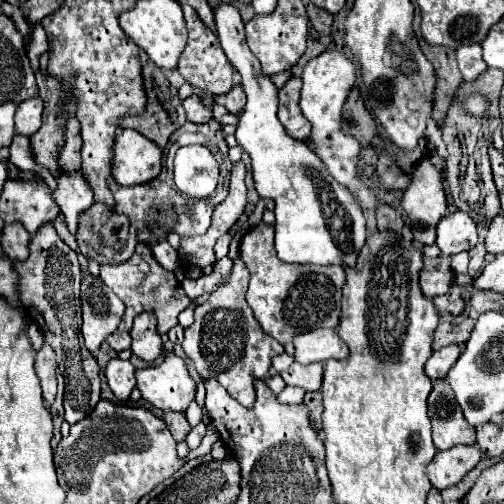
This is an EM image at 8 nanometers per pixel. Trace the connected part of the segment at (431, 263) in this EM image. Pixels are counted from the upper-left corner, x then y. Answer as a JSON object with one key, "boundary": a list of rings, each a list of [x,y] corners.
{"boundary":[[[448,256],[424,258],[424,270],[420,272],[420,288],[426,298],[446,294],[454,282],[454,272]]]}

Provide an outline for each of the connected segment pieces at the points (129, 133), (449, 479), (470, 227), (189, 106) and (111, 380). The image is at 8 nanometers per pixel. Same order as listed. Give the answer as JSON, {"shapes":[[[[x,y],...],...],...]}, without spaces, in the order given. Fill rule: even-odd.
{"shapes":[[[[126,128],[114,144],[114,180],[120,186],[136,186],[154,180],[162,170],[162,148],[146,136]]],[[[454,446],[442,452],[436,452],[434,460],[428,464],[428,476],[432,486],[444,490],[460,482],[482,458],[478,446]]],[[[454,212],[446,214],[438,222],[438,236],[436,244],[442,250],[442,254],[458,254],[464,250],[472,250],[478,244],[476,234],[476,222],[468,212]]],[[[196,94],[184,100],[184,108],[186,108],[188,120],[194,124],[206,124],[212,120],[212,108],[206,108]]],[[[114,358],[108,362],[106,366],[106,380],[108,380],[108,386],[110,390],[114,392],[114,396],[120,400],[120,402],[126,402],[130,398],[130,392],[132,388],[136,386],[136,376],[134,376],[134,366],[130,360],[120,360],[120,358]]]]}

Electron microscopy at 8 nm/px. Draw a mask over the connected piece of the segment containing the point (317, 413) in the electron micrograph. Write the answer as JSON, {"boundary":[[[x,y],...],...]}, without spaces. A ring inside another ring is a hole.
{"boundary":[[[306,392],[304,404],[310,408],[310,422],[318,432],[322,430],[322,394],[320,392]]]}

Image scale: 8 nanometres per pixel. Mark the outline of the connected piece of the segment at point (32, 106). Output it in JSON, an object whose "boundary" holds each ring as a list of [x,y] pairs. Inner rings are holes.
{"boundary":[[[30,98],[22,102],[14,116],[16,132],[24,136],[32,136],[34,132],[38,132],[42,124],[42,108],[44,108],[44,102],[40,98]]]}

